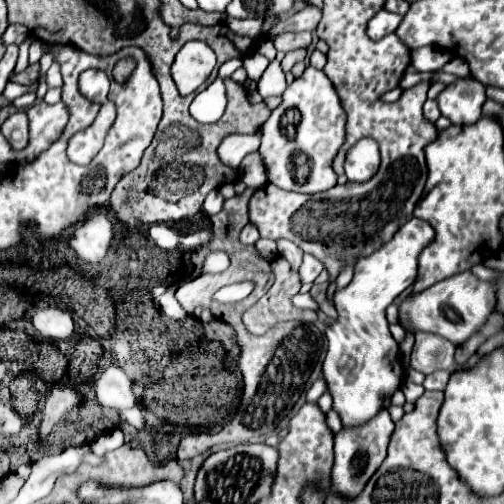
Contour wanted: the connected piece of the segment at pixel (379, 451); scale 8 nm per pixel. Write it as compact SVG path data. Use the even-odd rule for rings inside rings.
M382 409L374 419L370 419L362 429L342 429L334 439L334 465L330 473L330 489L334 495L352 499L362 493L368 479L378 471L382 461L388 455L390 435L394 431L394 423L390 419L388 409Z

